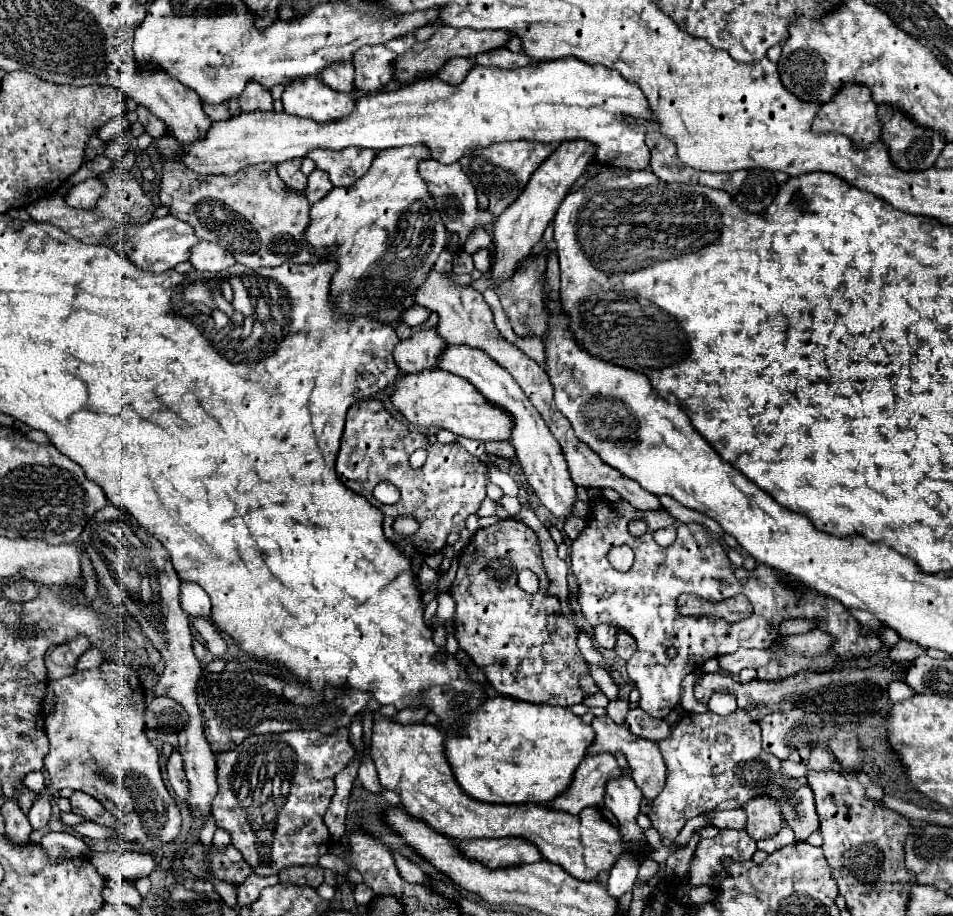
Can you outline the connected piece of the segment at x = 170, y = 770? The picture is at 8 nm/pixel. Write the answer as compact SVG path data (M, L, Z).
M174 750L168 756L166 762L166 774L168 774L168 782L174 788L176 796L180 796L182 800L186 800L186 774L184 774L184 766L182 766L182 756L178 750Z

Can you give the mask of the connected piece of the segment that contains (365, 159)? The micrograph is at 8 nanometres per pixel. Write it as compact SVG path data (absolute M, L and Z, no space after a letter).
M346 148L346 152L330 152L330 150L314 150L308 154L316 162L316 168L330 174L330 182L334 186L350 186L364 172L368 172L370 162L374 160L374 152L366 148Z

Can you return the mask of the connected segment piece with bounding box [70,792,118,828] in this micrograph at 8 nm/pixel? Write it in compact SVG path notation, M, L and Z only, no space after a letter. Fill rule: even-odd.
M74 792L70 796L70 806L74 814L80 814L82 818L96 822L100 826L108 826L114 828L118 820L114 820L114 816L110 812L106 812L106 808L102 808L102 804L98 800L94 800L92 796L84 794L84 792Z

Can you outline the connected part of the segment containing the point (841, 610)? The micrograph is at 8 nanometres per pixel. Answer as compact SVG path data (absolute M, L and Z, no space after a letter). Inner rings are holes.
M596 496L590 500L590 518L584 526L584 530L580 532L580 536L572 542L570 546L570 564L572 564L572 574L576 578L578 584L578 604L580 604L580 612L588 618L588 622L592 626L598 626L600 622L608 622L612 626L616 626L618 630L628 632L630 636L634 636L638 650L634 654L634 658L628 660L628 676L634 682L634 686L640 692L640 702L638 706L648 712L654 718L664 718L670 714L670 710L680 704L680 682L684 680L686 674L690 674L694 668L702 666L704 660L708 658L716 658L722 656L726 652L736 652L738 648L772 648L774 644L780 642L780 624L784 620L814 620L816 628L822 628L822 632L830 634L832 638L836 638L828 650L828 654L816 656L816 658L806 658L806 656L788 656L788 654L774 654L772 660L766 666L758 668L758 678L760 680L782 680L790 674L796 674L800 670L834 670L840 662L850 662L850 660L860 660L860 658L872 658L882 650L882 642L876 634L872 632L862 632L860 622L838 602L832 598L826 598L814 590L796 590L790 582L788 582L788 574L778 572L766 564L758 564L752 572L744 570L744 568L734 568L730 558L726 556L726 550L722 548L722 544L702 526L702 524L694 524L694 522L678 522L672 514L668 514L664 508L660 510L650 510L650 512L642 512L638 508L632 508L630 502L620 500L620 502L610 502L604 496ZM642 518L648 522L648 532L642 536L632 536L628 532L628 522ZM676 524L676 532L678 538L672 546L662 548L654 542L652 532L662 528L662 526L670 526ZM614 546L630 546L634 550L634 564L628 572L618 572L610 566L608 562L608 550ZM684 592L696 594L700 598L708 598L710 602L722 602L722 598L732 598L736 594L744 594L752 606L754 606L754 614L746 620L740 622L726 622L724 618L718 616L680 616L676 610L676 598ZM668 646L676 648L676 658L668 658L666 650Z

